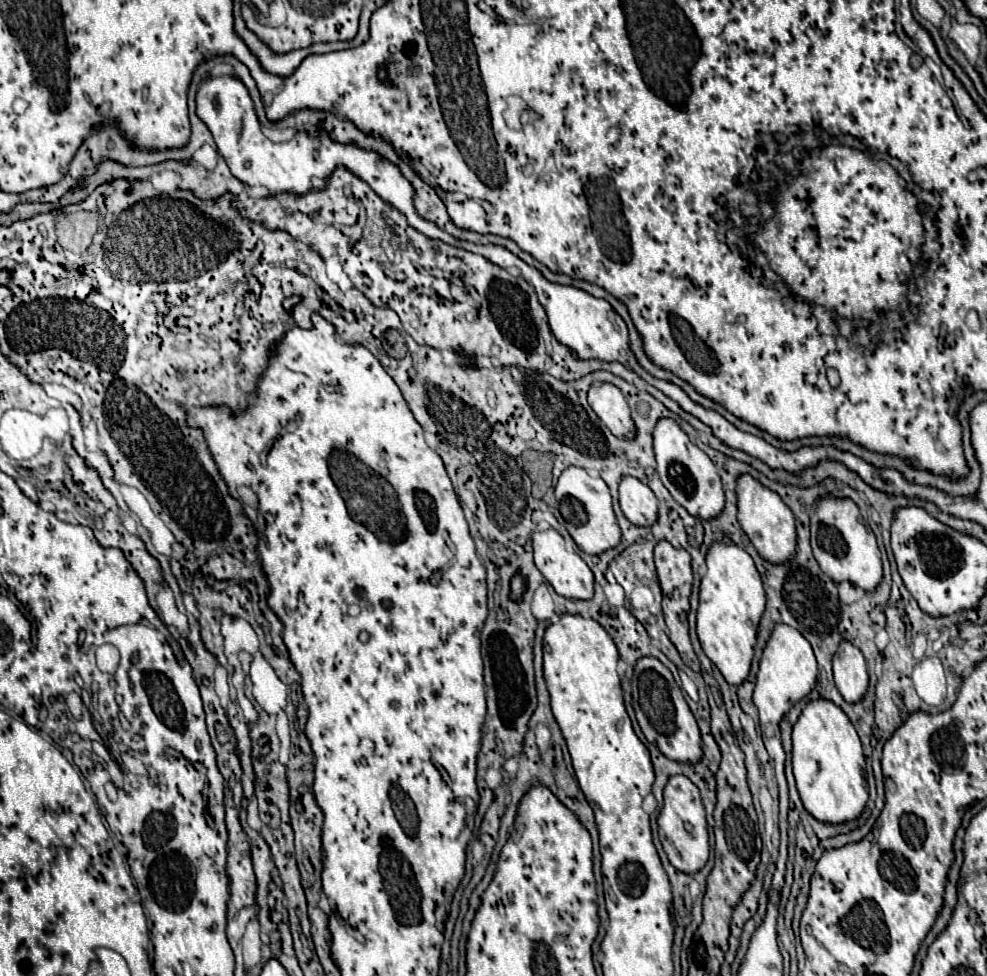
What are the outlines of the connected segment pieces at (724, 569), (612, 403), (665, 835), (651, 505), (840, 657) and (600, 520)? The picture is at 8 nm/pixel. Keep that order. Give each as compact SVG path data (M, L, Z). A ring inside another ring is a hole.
M713 543L707 549L707 573L699 587L699 606L696 614L696 632L705 655L717 665L729 685L741 685L749 675L753 659L753 643L757 623L765 611L765 591L757 567L735 543Z
M601 383L599 387L591 385L587 399L589 399L589 403L593 403L593 411L609 427L609 431L613 435L633 437L635 427L633 427L633 421L629 415L629 405L617 385L613 385L613 383Z
M685 775L669 777L663 791L663 807L659 811L657 825L659 825L659 839L663 845L663 851L667 853L675 869L683 873L695 873L707 863L709 835L707 835L707 823L705 823L705 809L701 803L699 789Z
M625 475L619 483L621 511L633 525L653 525L657 521L657 497L643 481Z
M843 639L843 643L835 653L833 675L835 685L845 701L857 703L863 699L869 685L867 661L863 659L863 653L847 639Z
M567 467L559 475L559 481L555 485L555 497L555 517L569 531L581 551L599 555L619 543L621 531L611 507L611 493L607 483L599 475L591 477L583 467Z

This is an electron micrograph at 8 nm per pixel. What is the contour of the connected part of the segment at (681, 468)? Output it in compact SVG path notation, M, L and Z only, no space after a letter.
M663 417L657 421L653 431L653 449L657 459L657 473L663 485L669 489L673 499L683 505L691 515L711 519L721 513L725 505L725 495L721 487L721 477L717 475L717 469L713 461L707 457L705 451L701 451L687 433L679 427L677 421Z

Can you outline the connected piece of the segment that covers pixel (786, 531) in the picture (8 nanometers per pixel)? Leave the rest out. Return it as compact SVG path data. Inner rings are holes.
M749 473L739 475L735 491L737 491L737 507L739 507L737 519L743 531L747 533L747 537L751 539L753 547L759 551L759 555L769 563L783 563L791 559L795 551L795 539L797 539L795 517L791 509L783 503L783 499L775 491L765 487L759 479L751 477Z

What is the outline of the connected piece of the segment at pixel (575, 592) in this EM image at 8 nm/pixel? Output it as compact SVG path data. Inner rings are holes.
M551 527L545 531L533 531L531 535L533 541L533 555L535 555L535 565L543 573L543 577L551 583L551 587L571 599L591 599L593 597L593 573L587 567L587 563L575 553L567 551L565 539Z

